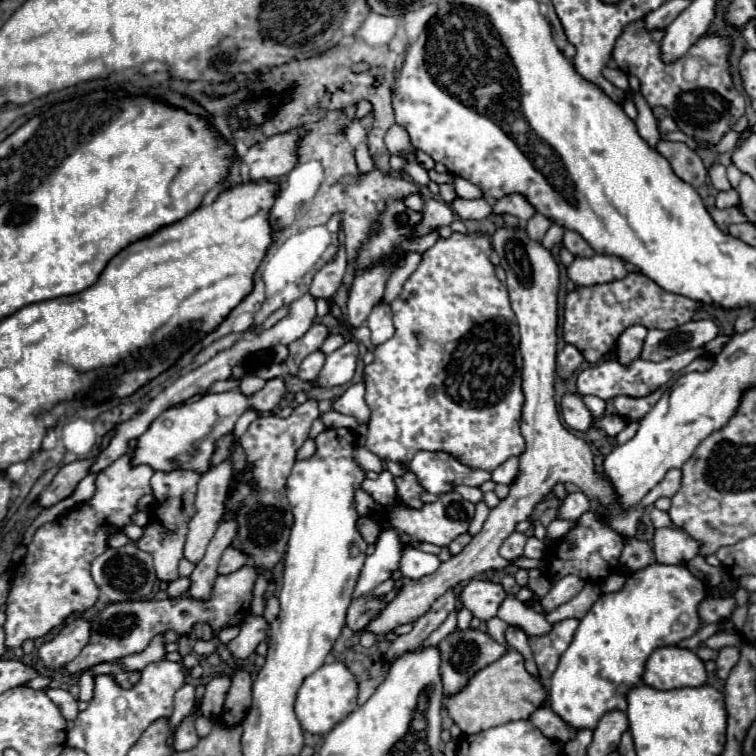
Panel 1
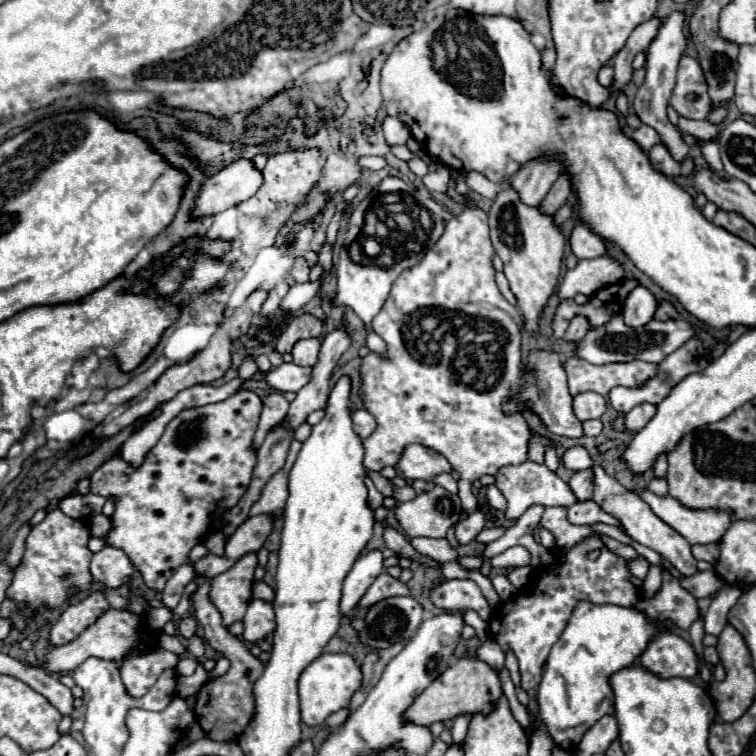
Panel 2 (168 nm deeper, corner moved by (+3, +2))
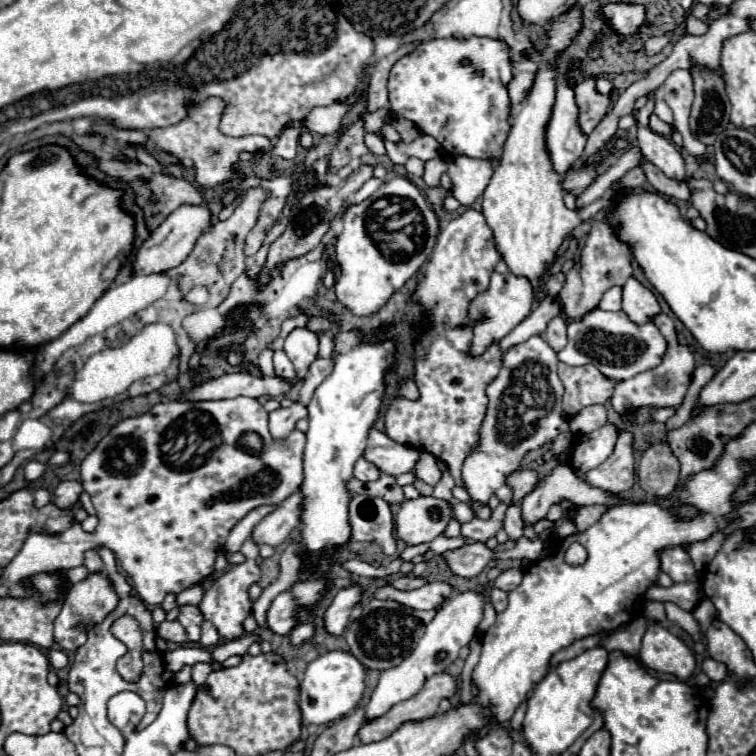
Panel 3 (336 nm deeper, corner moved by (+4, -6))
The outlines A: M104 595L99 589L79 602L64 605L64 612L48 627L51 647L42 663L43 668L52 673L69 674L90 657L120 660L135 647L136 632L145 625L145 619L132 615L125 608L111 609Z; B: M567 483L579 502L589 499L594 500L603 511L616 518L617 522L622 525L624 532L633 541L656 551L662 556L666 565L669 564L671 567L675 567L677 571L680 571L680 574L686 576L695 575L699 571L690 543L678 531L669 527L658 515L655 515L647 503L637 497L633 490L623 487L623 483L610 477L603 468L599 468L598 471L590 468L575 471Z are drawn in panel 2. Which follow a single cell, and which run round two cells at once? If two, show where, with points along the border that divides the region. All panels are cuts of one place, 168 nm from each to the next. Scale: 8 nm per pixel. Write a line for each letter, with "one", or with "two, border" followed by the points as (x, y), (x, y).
A: two, border (110, 609), (108, 608), (92, 624), (69, 642), (51, 647)
B: two, border (593, 470), (593, 484), (592, 498)

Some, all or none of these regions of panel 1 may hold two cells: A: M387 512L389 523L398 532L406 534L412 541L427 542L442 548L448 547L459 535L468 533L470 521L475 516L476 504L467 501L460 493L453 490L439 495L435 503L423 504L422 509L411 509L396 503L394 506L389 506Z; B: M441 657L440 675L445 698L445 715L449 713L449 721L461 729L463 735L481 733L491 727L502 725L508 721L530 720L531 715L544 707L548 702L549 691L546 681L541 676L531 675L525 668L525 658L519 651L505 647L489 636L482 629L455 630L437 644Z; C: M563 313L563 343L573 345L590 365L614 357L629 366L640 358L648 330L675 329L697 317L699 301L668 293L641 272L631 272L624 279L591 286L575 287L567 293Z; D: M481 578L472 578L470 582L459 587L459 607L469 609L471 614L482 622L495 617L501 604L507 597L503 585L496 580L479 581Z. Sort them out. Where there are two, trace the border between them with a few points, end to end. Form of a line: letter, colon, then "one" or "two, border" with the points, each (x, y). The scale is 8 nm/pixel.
A: one
B: two, border (508, 650), (499, 658), (486, 664), (461, 689), (445, 699)
C: two, border (648, 329), (640, 324), (629, 326), (616, 340), (612, 355)
D: one

